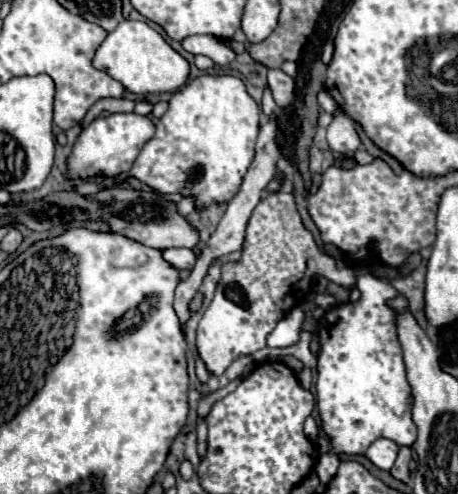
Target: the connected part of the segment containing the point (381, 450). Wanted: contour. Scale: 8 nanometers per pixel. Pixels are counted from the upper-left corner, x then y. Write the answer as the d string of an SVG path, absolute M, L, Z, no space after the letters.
M375 439L375 441L369 445L365 457L367 457L375 467L389 471L389 469L393 467L395 459L397 459L397 451L399 451L399 445L397 445L395 441L391 441L391 439Z

